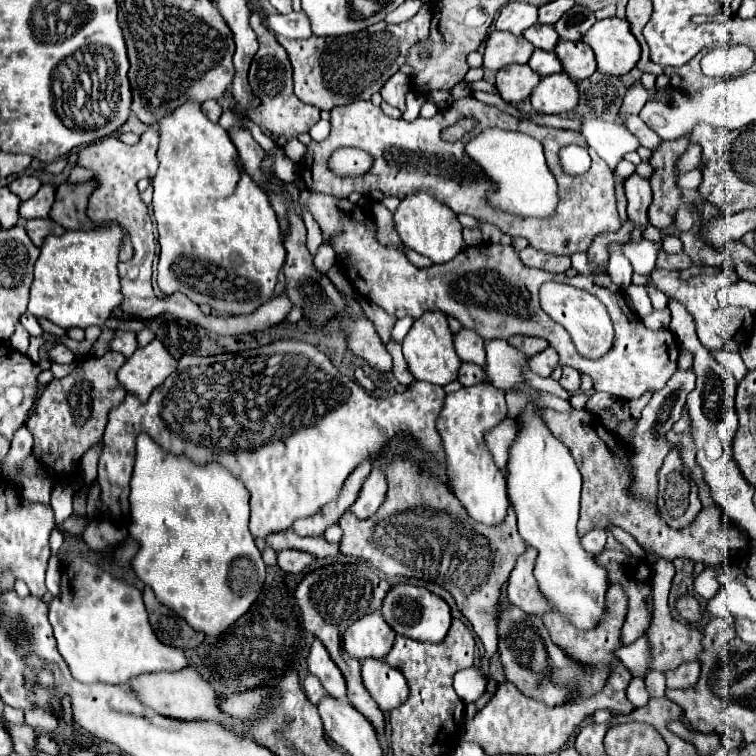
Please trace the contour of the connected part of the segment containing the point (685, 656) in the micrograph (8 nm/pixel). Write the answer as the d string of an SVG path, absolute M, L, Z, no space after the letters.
M658 560L656 562L656 568L650 576L650 582L652 582L652 592L654 592L654 618L652 618L652 624L648 628L648 638L650 638L650 646L652 646L652 664L650 668L652 670L660 670L660 672L666 672L666 670L672 670L672 668L678 668L680 664L684 662L690 662L690 660L700 660L700 654L704 652L704 634L700 628L694 628L682 620L676 620L672 614L670 614L670 606L668 606L668 592L670 592L670 586L672 586L672 578L674 578L674 564L670 560Z

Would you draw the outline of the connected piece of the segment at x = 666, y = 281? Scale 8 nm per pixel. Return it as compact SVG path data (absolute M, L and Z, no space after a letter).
M692 266L686 270L664 270L656 268L652 272L652 284L662 290L668 298L680 302L686 306L686 310L696 320L696 332L708 350L726 350L726 352L738 352L740 344L748 342L748 338L754 334L754 316L748 308L734 308L734 306L722 306L718 300L718 286L730 286L736 282L738 276L732 268L712 268L712 266Z

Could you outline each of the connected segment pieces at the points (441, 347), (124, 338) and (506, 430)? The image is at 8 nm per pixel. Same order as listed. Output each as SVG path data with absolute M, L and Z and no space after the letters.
M426 312L422 318L416 318L410 332L402 340L402 352L408 362L408 370L416 380L424 380L430 384L448 384L456 380L458 368L460 368L460 358L452 346L452 332L448 328L446 316L438 312Z
M116 330L116 336L112 340L112 350L118 350L126 358L130 358L134 354L134 350L136 350L136 334L134 332L118 332Z
M504 418L498 426L488 430L484 434L484 444L494 456L494 462L500 470L506 468L508 460L508 446L512 444L512 438L516 436L516 422L512 418Z

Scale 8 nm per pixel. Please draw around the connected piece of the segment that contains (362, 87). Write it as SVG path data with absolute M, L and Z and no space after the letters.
M424 4L420 12L402 22L402 24L386 24L378 22L368 30L336 36L334 38L334 60L332 60L332 38L304 38L304 40L288 40L278 38L278 42L290 54L290 62L294 68L294 92L296 96L306 102L314 104L320 110L332 110L336 106L346 106L356 100L370 100L374 92L378 92L384 82L398 72L402 64L406 64L408 48L428 38L430 28L430 4Z

